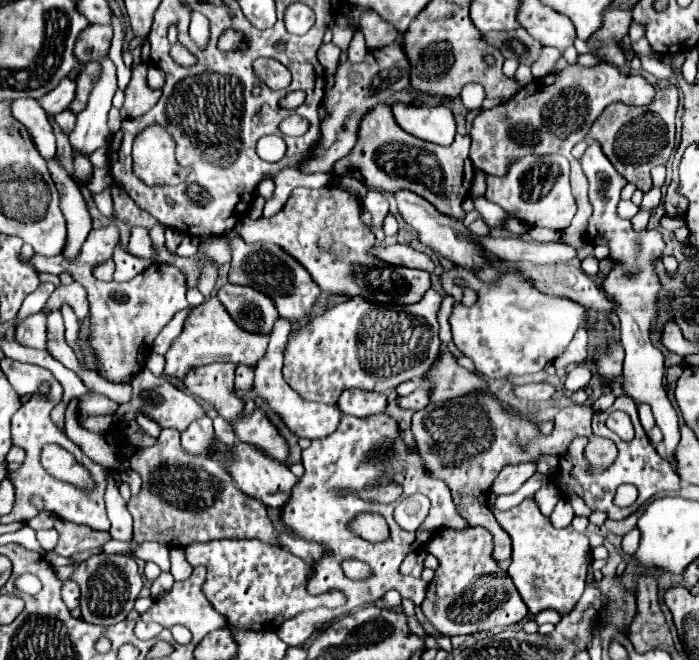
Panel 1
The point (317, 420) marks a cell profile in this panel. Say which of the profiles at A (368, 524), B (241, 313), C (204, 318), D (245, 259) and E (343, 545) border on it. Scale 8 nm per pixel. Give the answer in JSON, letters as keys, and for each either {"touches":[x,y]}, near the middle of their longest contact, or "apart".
{"A":"apart","B":{"touches":[273,325]},"C":{"touches":[265,352]},"D":{"touches":[285,319]},"E":{"touches":[330,433]}}

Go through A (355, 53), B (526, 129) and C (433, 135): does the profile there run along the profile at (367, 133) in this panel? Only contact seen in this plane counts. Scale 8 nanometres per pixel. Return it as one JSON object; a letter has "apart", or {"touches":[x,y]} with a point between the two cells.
{"A":"apart","B":{"touches":[468,152]},"C":{"touches":[416,135]}}

